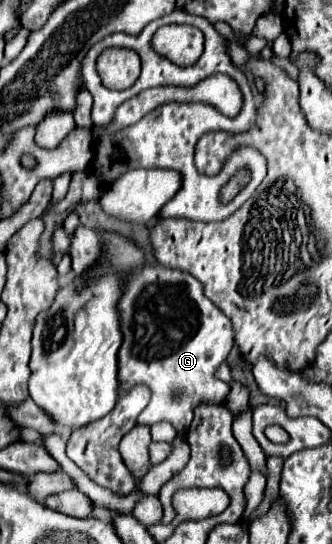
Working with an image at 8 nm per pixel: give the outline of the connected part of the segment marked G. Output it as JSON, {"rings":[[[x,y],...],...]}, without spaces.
{"rings":[[[140,266],[126,274],[124,292],[116,304],[120,314],[120,332],[122,344],[118,350],[118,380],[122,390],[130,390],[136,384],[150,388],[152,398],[148,406],[140,412],[136,424],[152,426],[156,422],[170,422],[180,436],[188,432],[188,426],[194,418],[194,410],[200,404],[220,404],[224,402],[230,386],[214,378],[216,368],[228,358],[234,346],[234,330],[230,318],[224,316],[218,306],[214,306],[202,294],[202,284],[184,270],[172,270],[166,266]]]}

